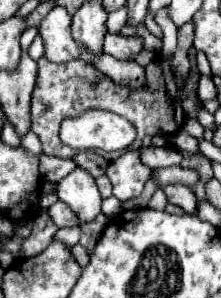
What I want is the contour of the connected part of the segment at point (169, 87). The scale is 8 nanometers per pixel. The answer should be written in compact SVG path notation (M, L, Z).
M190 20L178 32L178 46L176 46L174 56L158 56L144 66L146 80L140 88L116 84L106 74L98 72L92 64L86 64L80 60L72 60L66 64L54 64L46 58L40 58L38 60L38 80L36 80L32 102L30 102L30 122L32 122L30 128L32 132L38 134L42 142L42 152L46 156L58 156L58 158L76 156L76 150L60 142L58 126L66 116L78 116L86 112L88 108L108 110L108 112L120 114L126 120L130 120L138 130L138 138L132 144L134 150L140 150L142 138L146 134L156 136L156 134L178 132L178 128L182 128L184 118L186 118L180 106L180 98L182 98L186 78L190 74L188 50L192 48L192 40L194 40L194 22Z

